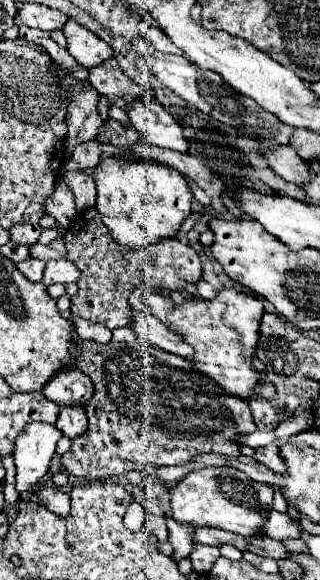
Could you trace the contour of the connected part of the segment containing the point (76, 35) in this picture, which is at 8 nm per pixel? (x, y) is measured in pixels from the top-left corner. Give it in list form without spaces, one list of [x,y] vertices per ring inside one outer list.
[[[68,21],[64,35],[68,39],[70,55],[84,69],[94,69],[94,67],[102,65],[106,59],[114,57],[112,49],[100,37],[94,37],[94,33],[90,33],[86,27],[78,25],[76,21]]]

